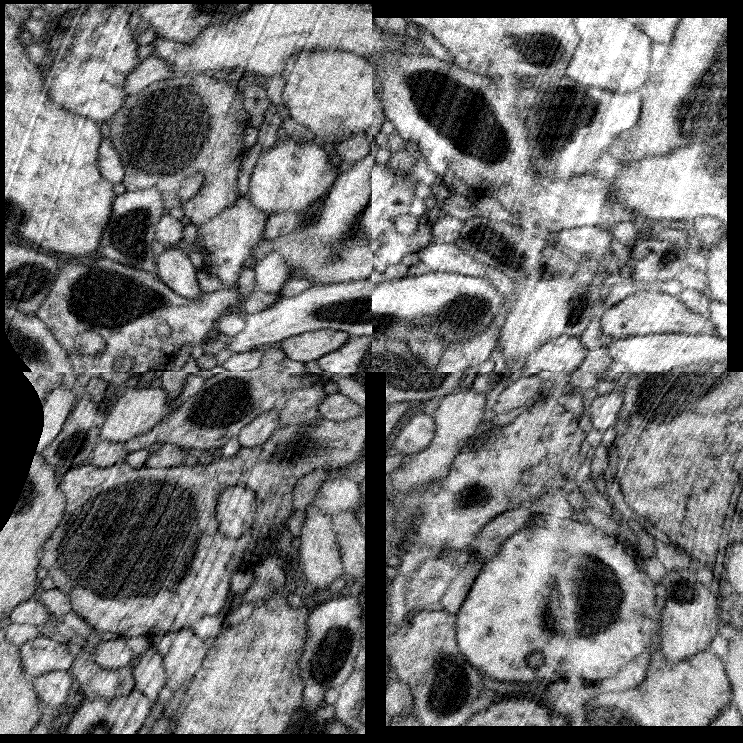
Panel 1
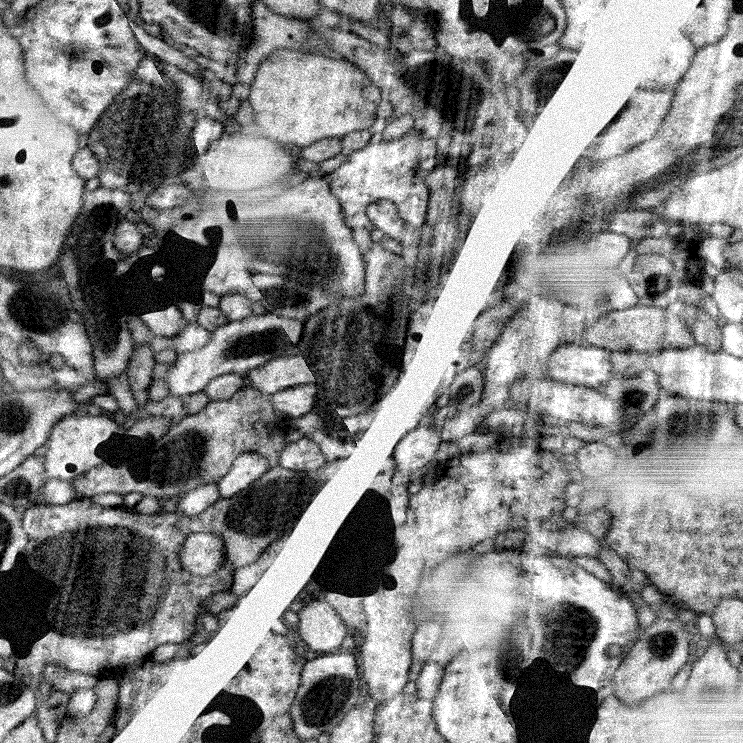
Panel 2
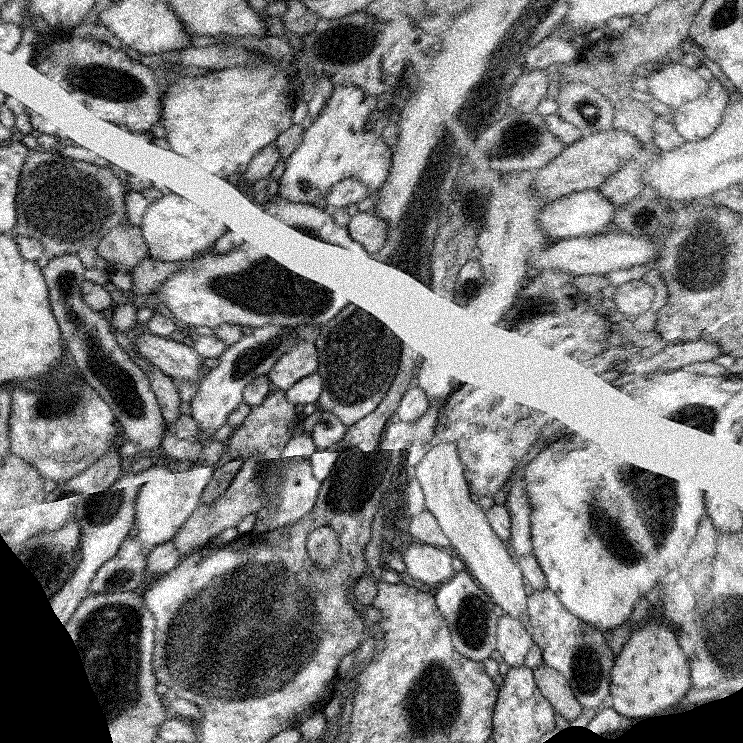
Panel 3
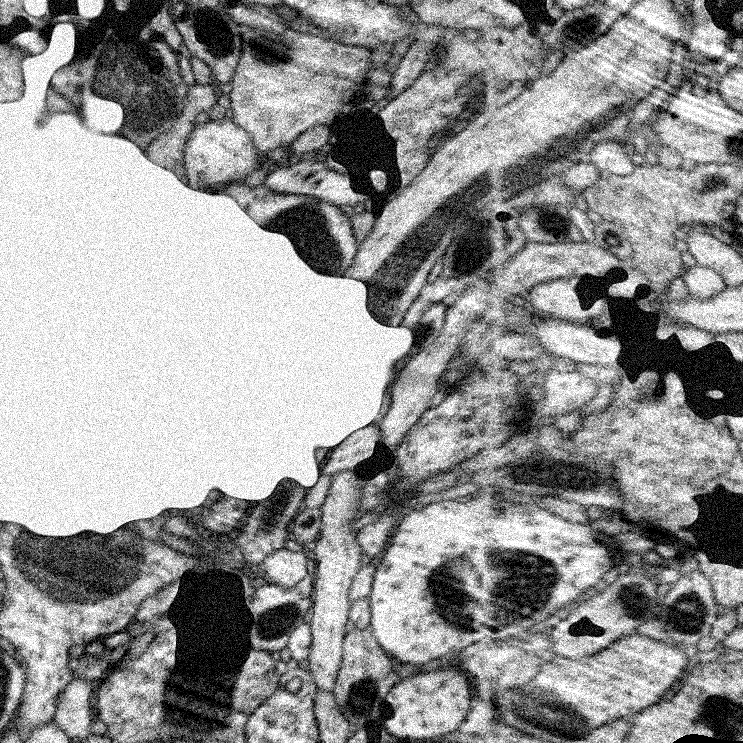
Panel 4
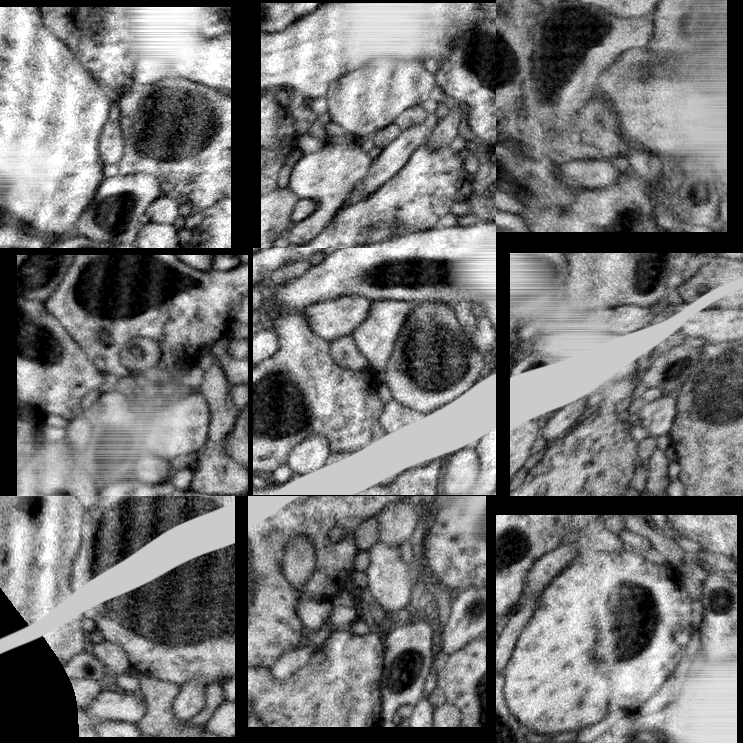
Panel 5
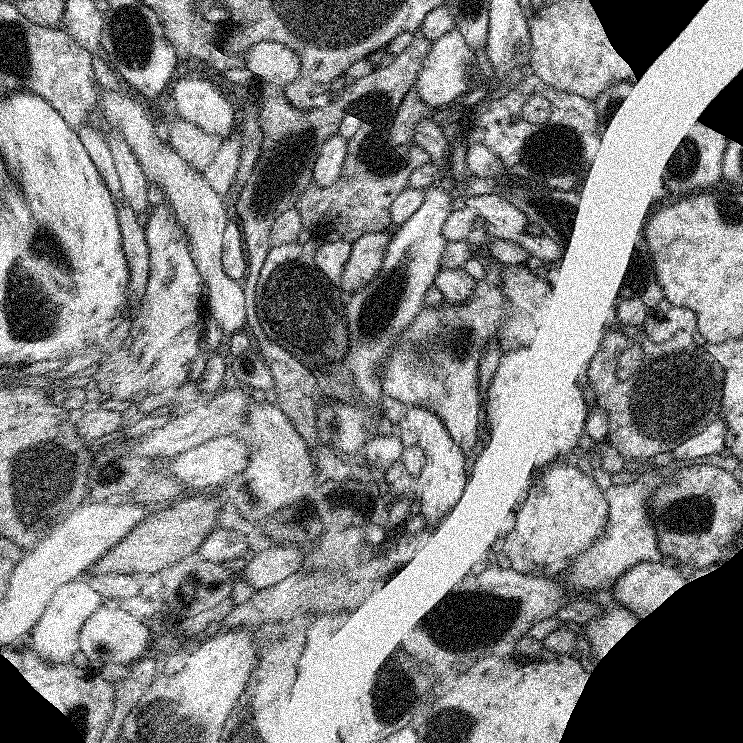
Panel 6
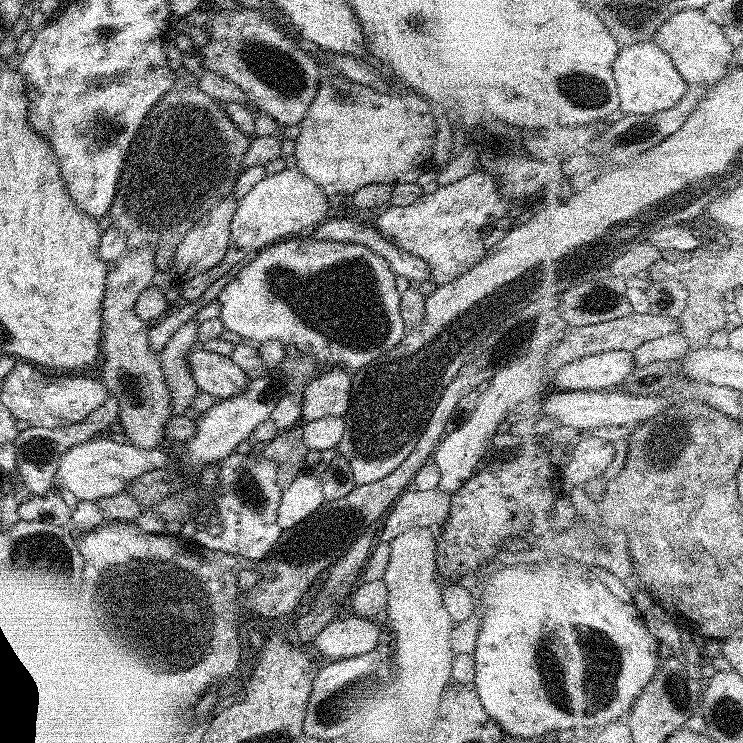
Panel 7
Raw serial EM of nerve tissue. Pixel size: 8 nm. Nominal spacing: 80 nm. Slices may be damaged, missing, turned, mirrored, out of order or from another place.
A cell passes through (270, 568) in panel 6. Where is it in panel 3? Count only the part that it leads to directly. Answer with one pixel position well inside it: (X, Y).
(532, 85)

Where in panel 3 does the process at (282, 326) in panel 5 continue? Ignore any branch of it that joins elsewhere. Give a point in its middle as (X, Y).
(268, 428)

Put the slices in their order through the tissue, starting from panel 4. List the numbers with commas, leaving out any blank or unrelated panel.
4, 7, 3, 2, 6, 1, 5

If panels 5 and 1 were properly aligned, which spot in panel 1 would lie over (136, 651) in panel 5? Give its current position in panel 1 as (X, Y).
(81, 599)

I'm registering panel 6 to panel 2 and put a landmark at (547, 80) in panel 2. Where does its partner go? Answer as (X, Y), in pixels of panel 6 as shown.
(397, 699)

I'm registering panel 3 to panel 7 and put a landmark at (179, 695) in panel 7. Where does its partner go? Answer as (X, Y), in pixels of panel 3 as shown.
(303, 699)

